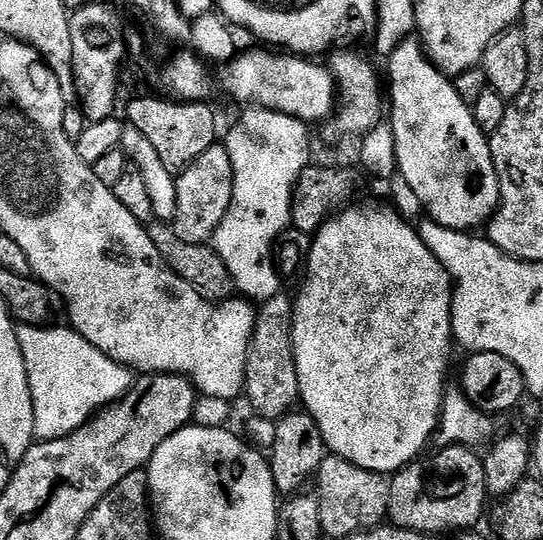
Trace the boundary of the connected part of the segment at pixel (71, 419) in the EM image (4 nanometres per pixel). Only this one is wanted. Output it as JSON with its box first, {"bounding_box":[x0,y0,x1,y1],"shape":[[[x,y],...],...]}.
{"bounding_box":[17,325,135,441],"shape":[[[17,325],[17,338],[19,347],[23,351],[23,363],[27,367],[27,383],[33,400],[33,431],[37,441],[54,441],[60,437],[66,437],[83,427],[88,421],[92,421],[98,413],[107,405],[125,396],[133,384],[135,377],[125,366],[120,365],[115,359],[103,355],[83,335],[79,335],[76,329],[49,329],[44,325]]]}

